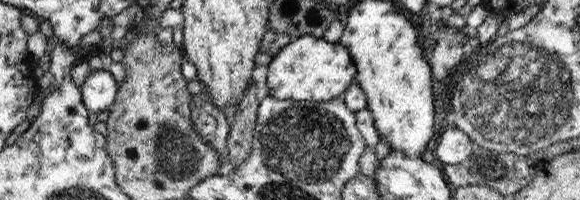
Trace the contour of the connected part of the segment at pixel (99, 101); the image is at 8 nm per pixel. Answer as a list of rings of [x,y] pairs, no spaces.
[[[103,69],[94,70],[82,87],[84,100],[91,112],[110,111],[119,97],[121,82],[112,71]]]

